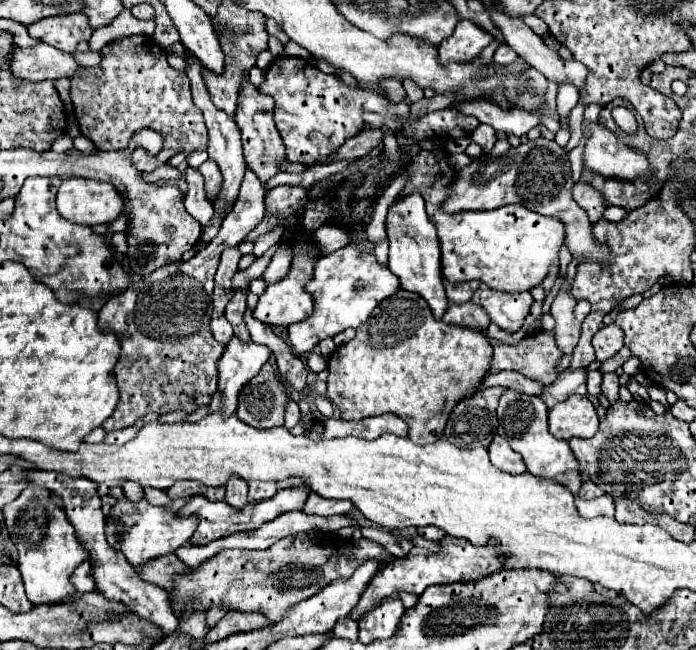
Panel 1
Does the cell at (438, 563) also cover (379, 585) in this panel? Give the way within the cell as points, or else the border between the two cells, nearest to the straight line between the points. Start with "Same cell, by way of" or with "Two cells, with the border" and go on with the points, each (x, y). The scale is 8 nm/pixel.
Same cell, by way of (413, 573), (400, 582)

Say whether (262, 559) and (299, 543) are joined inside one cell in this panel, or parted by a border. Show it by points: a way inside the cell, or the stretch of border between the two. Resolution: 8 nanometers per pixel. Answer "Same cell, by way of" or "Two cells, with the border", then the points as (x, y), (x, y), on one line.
Same cell, by way of (299, 547)

